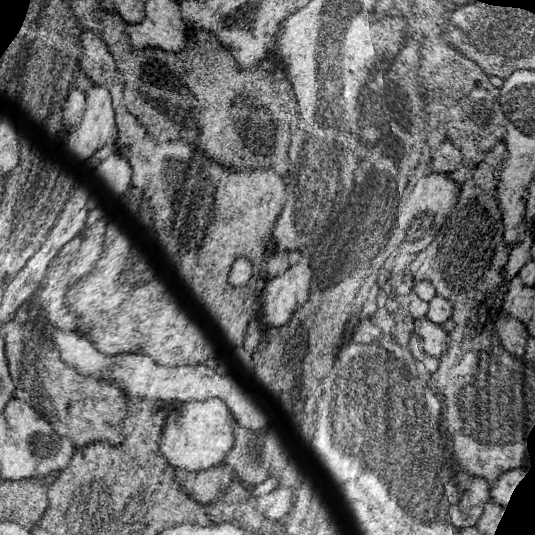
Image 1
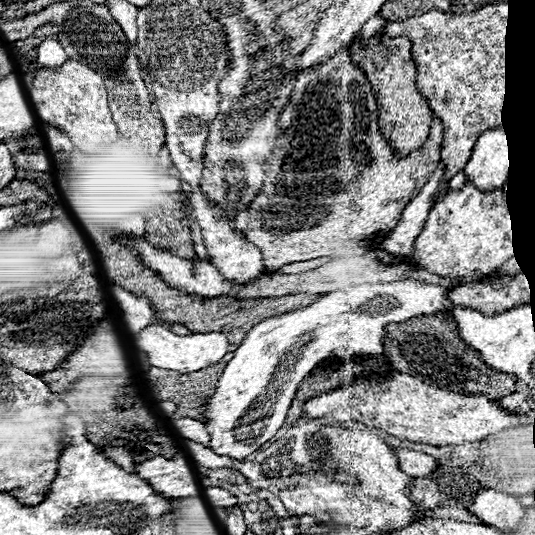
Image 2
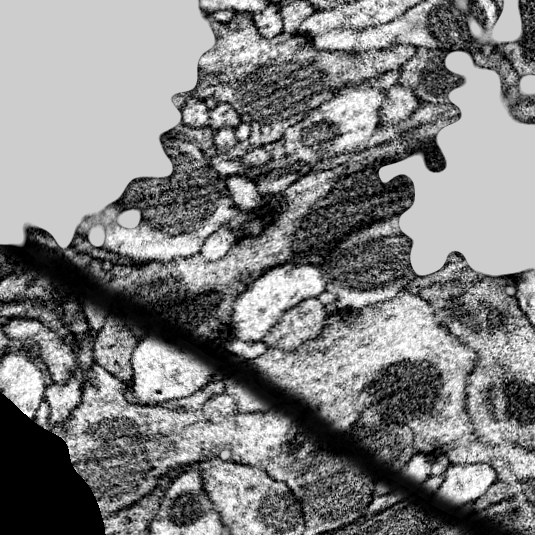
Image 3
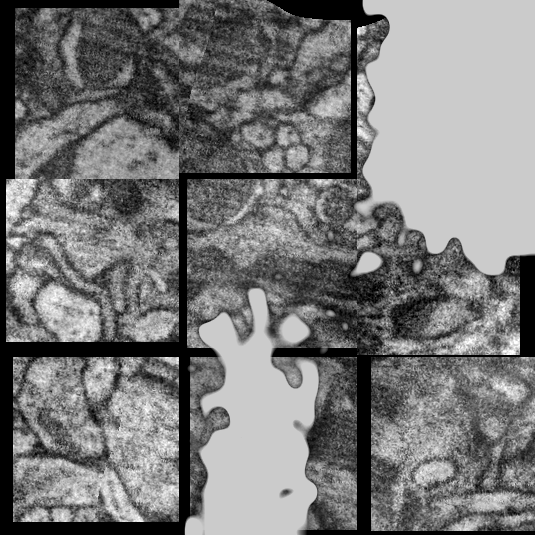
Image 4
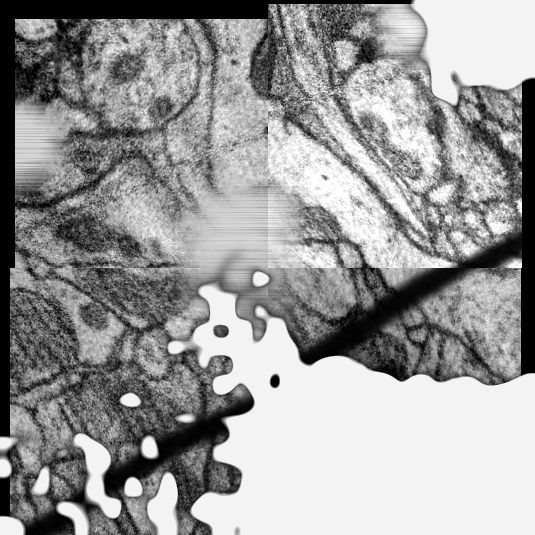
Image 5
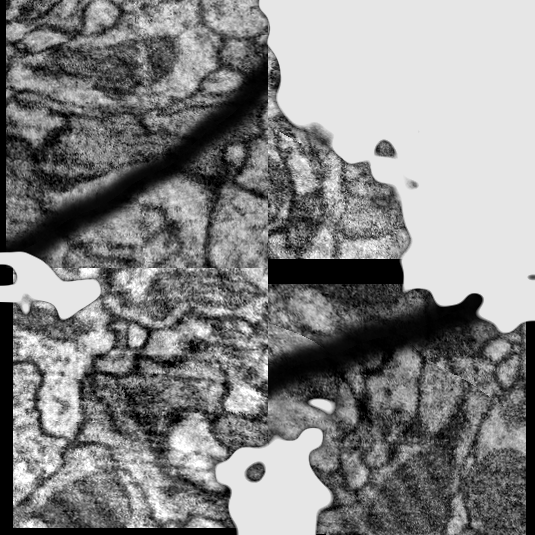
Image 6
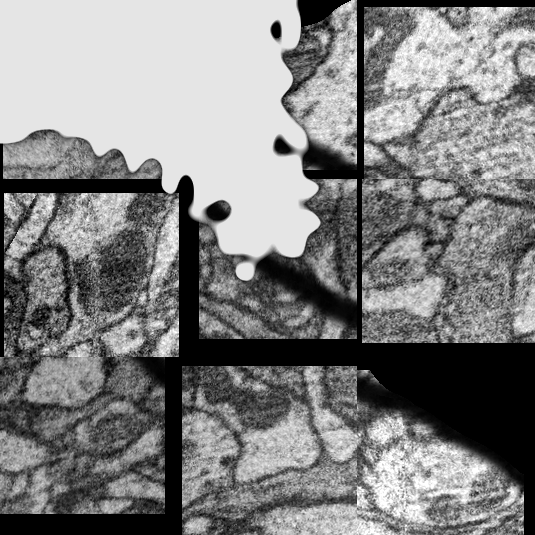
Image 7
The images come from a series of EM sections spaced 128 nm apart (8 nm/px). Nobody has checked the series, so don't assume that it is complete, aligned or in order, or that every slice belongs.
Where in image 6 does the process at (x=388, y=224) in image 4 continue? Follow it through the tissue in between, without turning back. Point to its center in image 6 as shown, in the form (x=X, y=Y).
(x=225, y=81)

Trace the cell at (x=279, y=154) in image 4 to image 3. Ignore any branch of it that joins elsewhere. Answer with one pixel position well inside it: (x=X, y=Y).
(x=223, y=137)

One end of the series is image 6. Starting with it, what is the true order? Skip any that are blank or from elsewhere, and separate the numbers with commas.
6, 2, 7, 5, 3, 1, 4

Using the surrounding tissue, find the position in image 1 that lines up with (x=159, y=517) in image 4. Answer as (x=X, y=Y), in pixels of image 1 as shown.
(x=67, y=268)

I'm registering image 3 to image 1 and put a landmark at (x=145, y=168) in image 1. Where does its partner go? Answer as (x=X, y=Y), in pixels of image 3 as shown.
(x=418, y=432)

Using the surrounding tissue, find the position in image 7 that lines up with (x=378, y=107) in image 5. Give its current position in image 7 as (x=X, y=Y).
(x=430, y=502)

